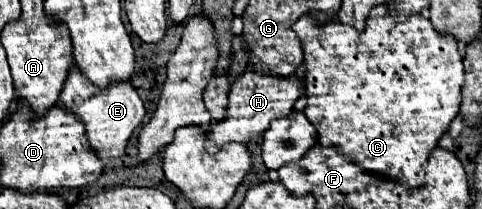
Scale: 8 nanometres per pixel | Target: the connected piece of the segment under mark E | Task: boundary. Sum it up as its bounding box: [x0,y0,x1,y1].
[59,66,145,162]

